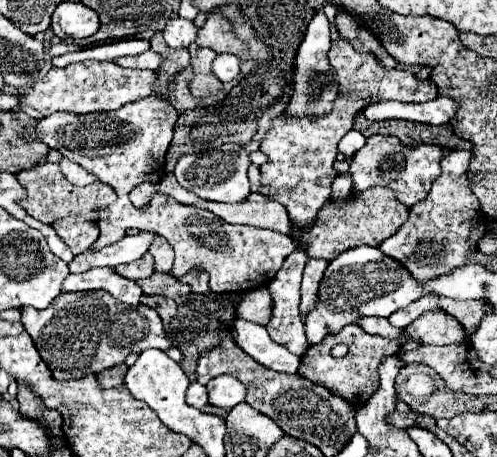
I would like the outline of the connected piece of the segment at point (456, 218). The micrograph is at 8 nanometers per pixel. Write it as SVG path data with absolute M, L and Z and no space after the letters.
M449 151L443 161L443 173L433 181L433 187L425 201L417 203L409 211L409 219L399 227L397 233L381 243L381 251L395 261L407 265L409 273L417 281L427 281L439 273L451 273L469 259L469 221L481 215L477 197L471 193L467 183L467 167L471 161L471 151Z

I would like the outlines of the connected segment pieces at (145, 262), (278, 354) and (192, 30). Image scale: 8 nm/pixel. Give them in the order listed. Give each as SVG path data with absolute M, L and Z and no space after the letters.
M145 253L141 259L137 259L137 261L133 261L133 263L117 265L115 271L117 271L121 277L131 279L131 281L149 277L149 275L153 273L153 257L151 257L151 253Z
M235 319L233 321L233 337L237 345L251 355L257 363L263 363L263 367L273 371L283 371L287 375L297 375L299 369L299 357L289 353L285 347L277 345L269 335L267 329L259 323Z
M175 17L171 19L165 29L163 29L163 37L167 41L167 45L171 49L179 49L179 47L187 47L197 39L197 27L193 25L193 21Z

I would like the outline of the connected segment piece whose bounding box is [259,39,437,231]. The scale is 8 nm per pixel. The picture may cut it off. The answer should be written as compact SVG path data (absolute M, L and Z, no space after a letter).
M339 39L329 49L329 63L337 75L339 97L331 115L321 119L283 119L279 115L273 121L271 131L261 141L261 151L267 155L267 163L261 165L259 193L279 201L291 219L291 225L299 231L309 229L315 223L319 209L329 201L331 183L337 177L333 161L337 157L337 143L353 127L353 117L369 103L379 101L405 101L425 103L437 97L437 87L431 79L417 81L417 77L403 69L385 69L373 55L355 51L345 39Z

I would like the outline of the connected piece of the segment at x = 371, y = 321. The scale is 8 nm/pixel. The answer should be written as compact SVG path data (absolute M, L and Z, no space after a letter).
M364 317L355 321L363 331L371 333L371 335L381 335L381 337L391 337L391 339L397 339L403 331L396 327L393 327L387 318L382 317Z

